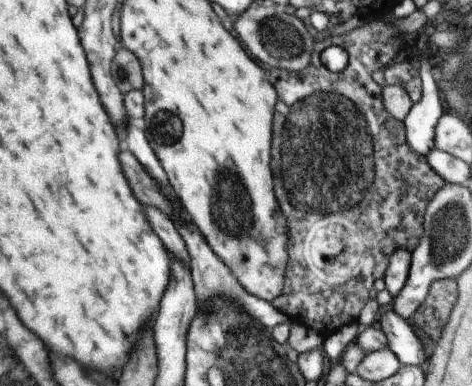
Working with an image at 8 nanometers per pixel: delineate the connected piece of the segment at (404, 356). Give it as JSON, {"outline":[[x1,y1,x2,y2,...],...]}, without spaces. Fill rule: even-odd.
{"outline":[[387,309,379,317,379,325,386,336,387,347,391,348,404,366,422,365,424,351,421,342,405,319,402,319,394,310]]}

